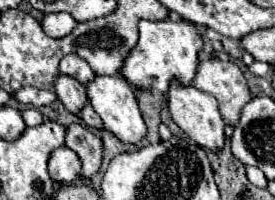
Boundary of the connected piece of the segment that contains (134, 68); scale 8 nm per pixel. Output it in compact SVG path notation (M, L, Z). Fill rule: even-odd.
M140 21L138 43L122 63L120 77L126 79L134 89L142 91L168 93L166 87L170 85L170 79L180 81L180 85L190 85L196 75L200 47L202 37L198 35L196 27L192 27L192 23L188 21Z

